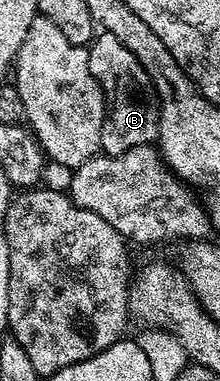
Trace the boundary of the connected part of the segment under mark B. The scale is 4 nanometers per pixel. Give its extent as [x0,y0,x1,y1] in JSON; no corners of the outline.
[87,32,160,156]

